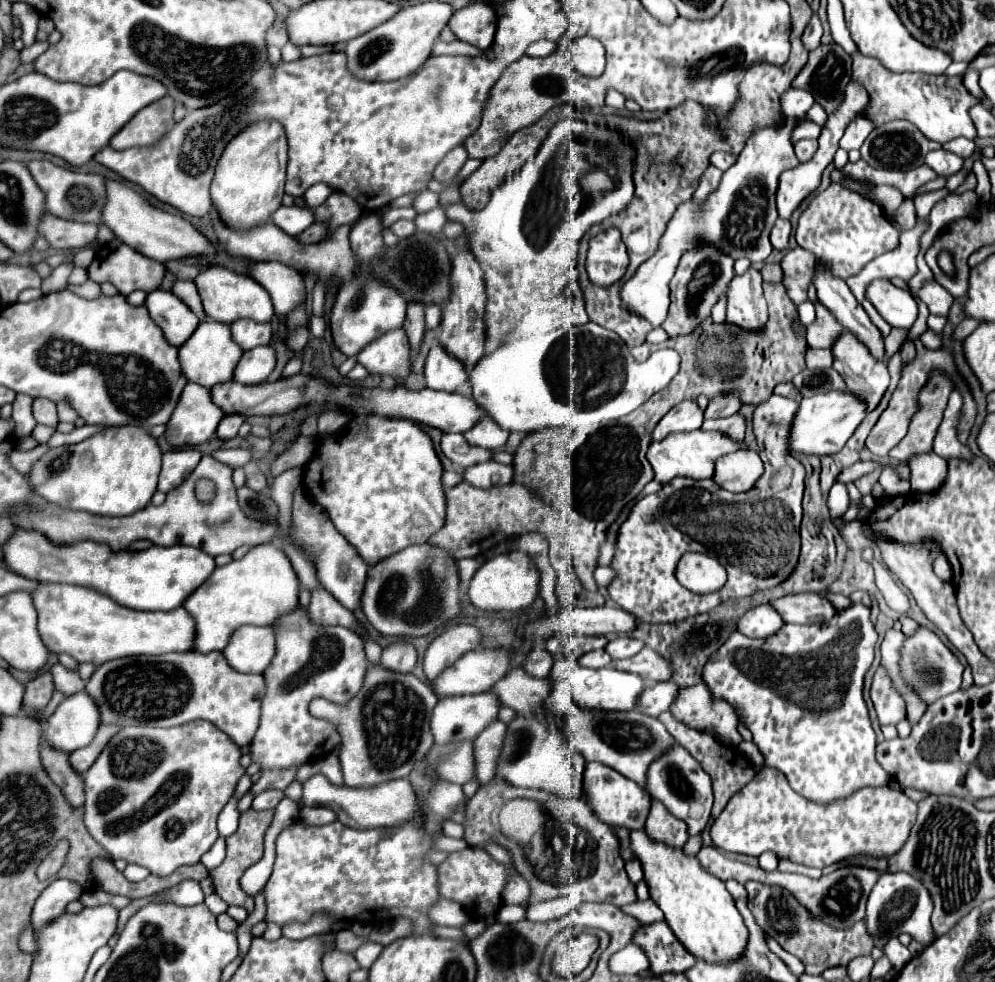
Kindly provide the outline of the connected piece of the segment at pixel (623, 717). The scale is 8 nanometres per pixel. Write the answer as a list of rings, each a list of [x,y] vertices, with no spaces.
[[[576,709],[574,715],[564,717],[564,733],[568,735],[570,745],[576,747],[586,761],[598,761],[598,763],[604,763],[604,765],[612,767],[614,771],[622,773],[624,777],[628,777],[636,785],[640,785],[640,789],[644,789],[646,793],[648,793],[646,779],[648,779],[650,763],[654,763],[660,755],[668,753],[674,745],[678,745],[676,739],[672,739],[672,735],[668,735],[666,727],[656,717],[644,715],[640,711],[606,711],[606,713],[596,713],[596,711]]]

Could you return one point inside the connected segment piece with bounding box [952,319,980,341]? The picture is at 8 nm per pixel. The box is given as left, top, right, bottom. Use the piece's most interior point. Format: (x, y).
(967, 326)

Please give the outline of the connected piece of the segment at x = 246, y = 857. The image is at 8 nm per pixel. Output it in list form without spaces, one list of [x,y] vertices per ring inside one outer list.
[[[248,809],[246,813],[240,815],[240,825],[238,825],[238,831],[230,837],[226,837],[226,859],[224,863],[212,871],[212,879],[214,879],[214,887],[216,887],[216,895],[222,897],[228,905],[238,905],[238,907],[244,907],[248,913],[254,909],[254,899],[248,897],[238,881],[242,877],[242,873],[254,865],[256,861],[262,859],[262,853],[264,853],[264,831],[266,827],[270,825],[272,821],[272,811],[254,811],[254,809]]]

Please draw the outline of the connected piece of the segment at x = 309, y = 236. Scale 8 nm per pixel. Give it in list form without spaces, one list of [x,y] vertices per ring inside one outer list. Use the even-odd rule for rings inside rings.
[[[314,223],[312,227],[308,227],[302,235],[298,235],[298,239],[302,243],[316,243],[320,239],[324,239],[328,233],[328,225],[326,223]]]

